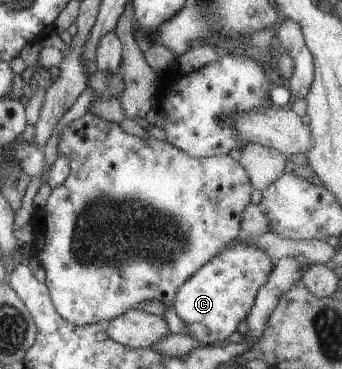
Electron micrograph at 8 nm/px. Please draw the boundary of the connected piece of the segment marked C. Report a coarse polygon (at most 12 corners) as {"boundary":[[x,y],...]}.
{"boundary":[[236,242],[177,288],[173,309],[198,345],[228,338],[272,258]]}

